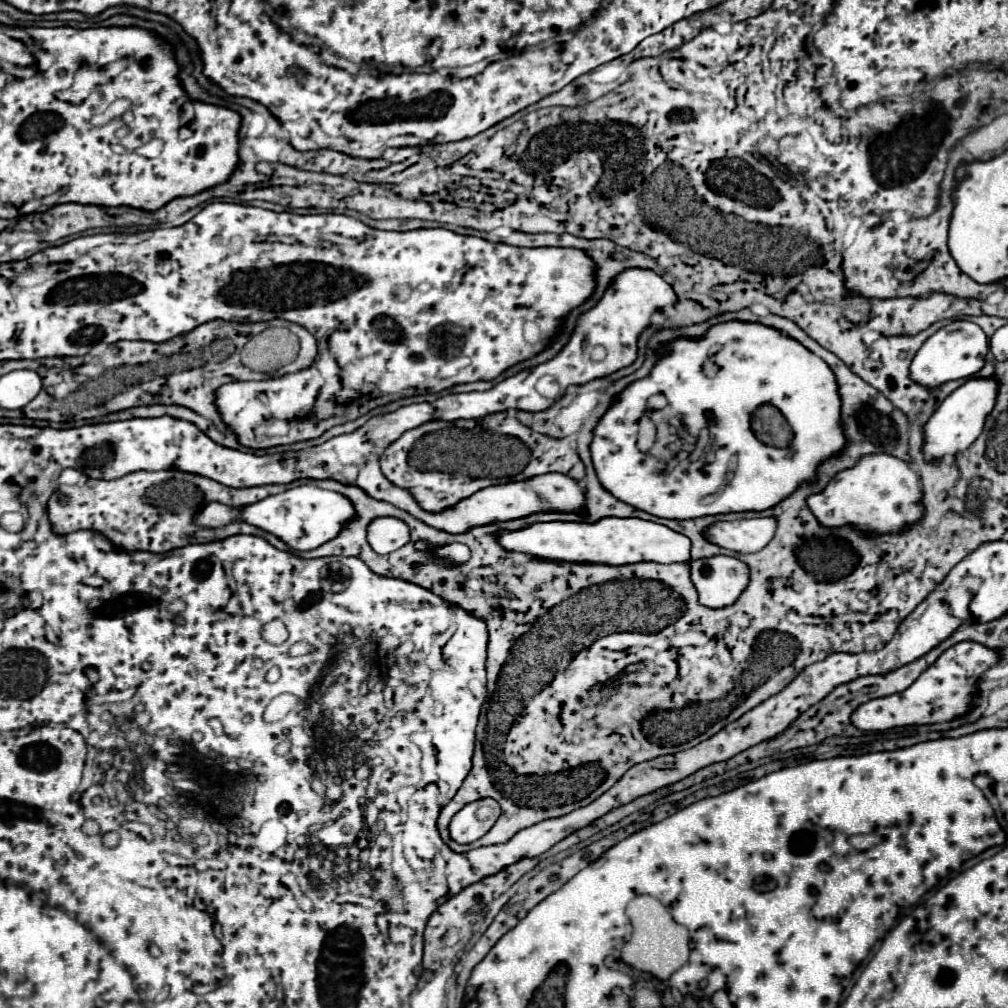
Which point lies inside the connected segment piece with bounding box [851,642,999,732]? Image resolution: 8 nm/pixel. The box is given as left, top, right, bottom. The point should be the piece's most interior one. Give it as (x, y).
(947, 689)

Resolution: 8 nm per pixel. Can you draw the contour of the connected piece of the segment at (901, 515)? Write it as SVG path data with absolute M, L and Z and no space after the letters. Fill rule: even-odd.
M881 452L881 454L867 454L859 458L853 468L837 472L823 492L811 494L807 498L807 506L823 526L851 524L855 528L863 528L863 532L901 532L903 528L907 528L907 524L913 524L915 520L919 520L919 516L923 516L921 498L923 492L917 472L907 462Z

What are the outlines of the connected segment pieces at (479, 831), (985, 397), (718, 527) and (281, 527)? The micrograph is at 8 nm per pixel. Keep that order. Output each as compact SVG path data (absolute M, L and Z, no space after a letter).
M493 798L475 800L453 816L449 824L451 838L457 840L459 844L475 842L497 822L499 816L501 816L501 808Z
M969 378L963 386L951 392L923 426L925 462L935 462L935 460L943 460L945 456L957 456L965 452L981 434L987 412L991 412L993 406L995 406L995 380Z
M775 517L719 521L711 528L711 540L735 552L759 552L773 538L776 527Z
M303 484L297 488L289 488L281 494L269 496L267 500L261 500L259 504L251 504L247 508L207 504L207 508L203 508L199 516L195 516L195 522L205 528L219 528L223 524L229 524L231 520L247 520L249 524L255 524L257 528L263 528L279 536L283 542L287 542L295 550L311 550L333 540L343 530L343 526L355 518L357 518L355 506L347 496L339 492L323 490L323 488L313 488L311 484Z

